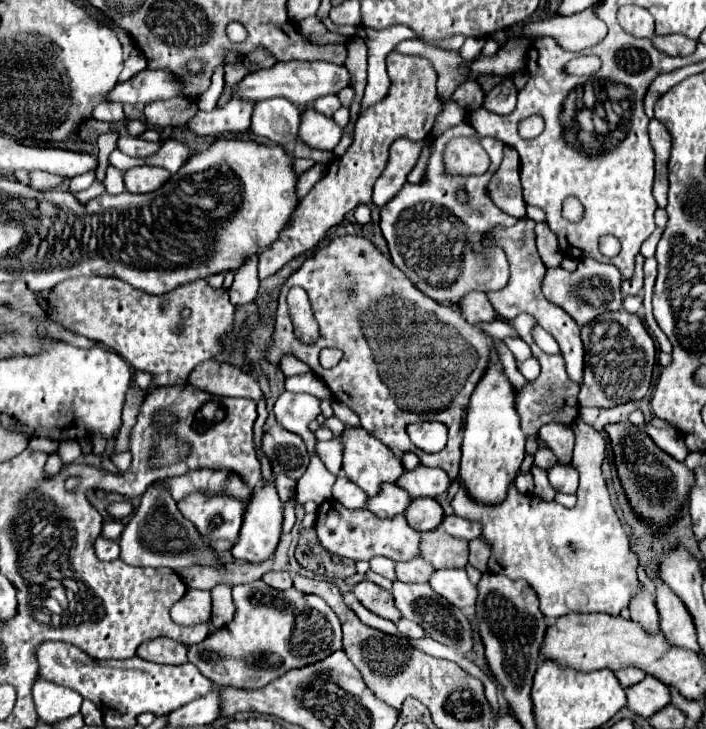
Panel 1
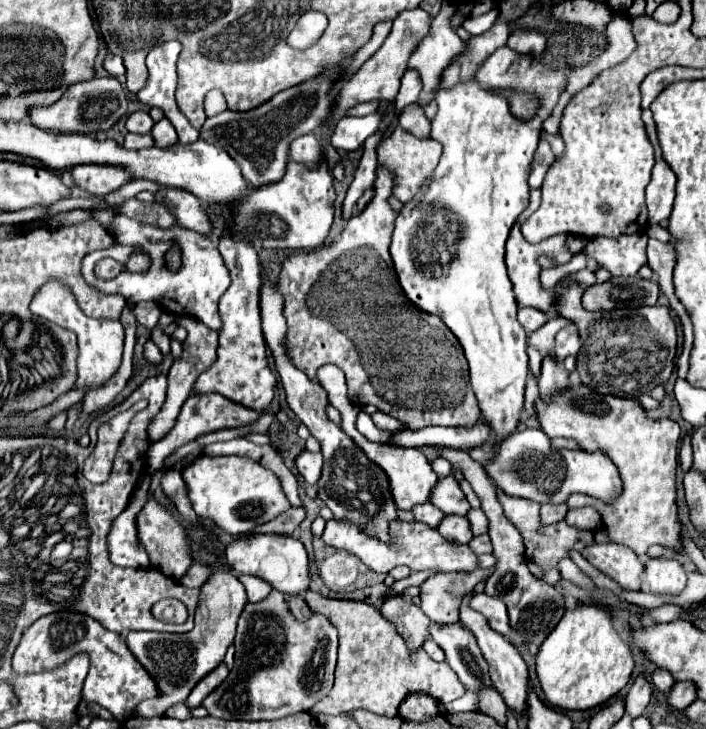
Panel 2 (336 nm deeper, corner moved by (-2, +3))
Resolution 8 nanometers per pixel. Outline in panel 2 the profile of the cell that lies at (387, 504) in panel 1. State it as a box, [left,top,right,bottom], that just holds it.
[413,503,443,529]

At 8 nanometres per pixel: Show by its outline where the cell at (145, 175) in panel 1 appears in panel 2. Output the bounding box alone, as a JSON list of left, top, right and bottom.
[155,189,213,233]

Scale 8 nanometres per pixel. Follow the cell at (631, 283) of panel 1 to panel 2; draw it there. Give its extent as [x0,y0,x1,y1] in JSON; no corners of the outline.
[585,233,647,277]

